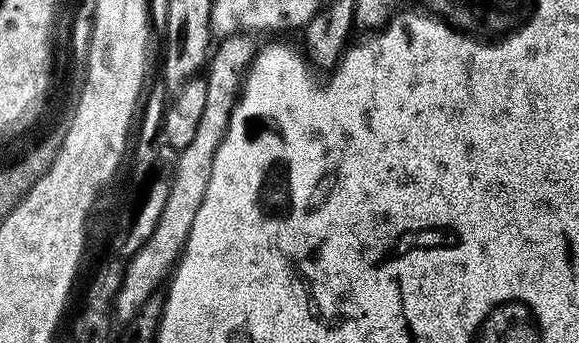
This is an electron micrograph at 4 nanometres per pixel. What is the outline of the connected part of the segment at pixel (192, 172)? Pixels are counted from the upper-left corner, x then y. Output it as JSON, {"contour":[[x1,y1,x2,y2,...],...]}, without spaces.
{"contour":[[249,33,222,38,208,60,207,70,203,75,207,81,207,102,203,108,203,117,199,120,195,138,187,144,187,149,176,152,177,168,173,171,173,179,168,180,167,201,163,204,163,213,159,213,155,233,147,237,147,241,138,251,128,256,129,265,127,263,124,266,125,277,113,302,113,315,118,320,128,321,137,316,147,297,158,294,160,287,157,286,161,282,162,286,170,278,177,260,185,250,185,243,189,240,189,234,195,225,195,213,199,213,199,205,203,205,203,197,207,197,207,185,211,181,215,153,227,133,231,113,243,87,245,73,253,61,253,39,254,36]]}

